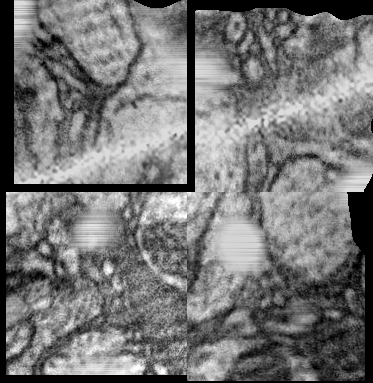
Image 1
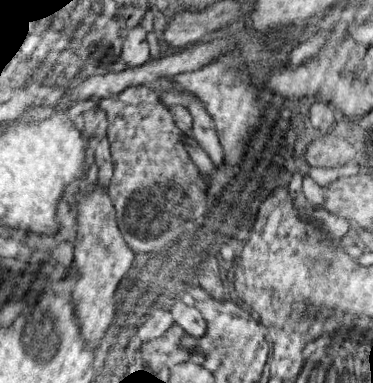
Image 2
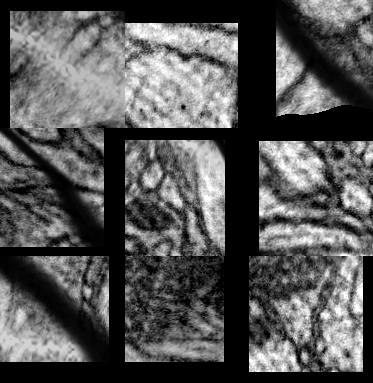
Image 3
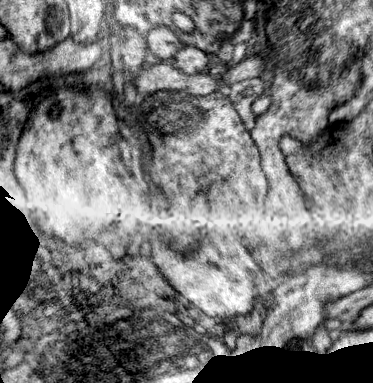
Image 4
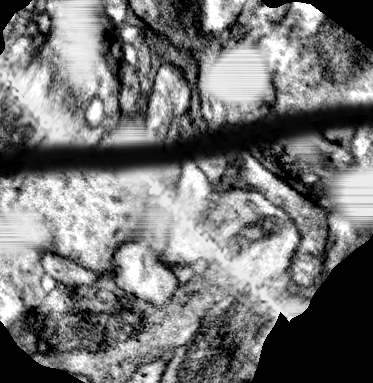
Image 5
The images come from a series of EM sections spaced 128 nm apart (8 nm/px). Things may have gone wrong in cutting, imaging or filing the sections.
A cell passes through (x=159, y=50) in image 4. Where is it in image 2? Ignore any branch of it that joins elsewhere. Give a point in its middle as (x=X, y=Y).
(x=162, y=321)

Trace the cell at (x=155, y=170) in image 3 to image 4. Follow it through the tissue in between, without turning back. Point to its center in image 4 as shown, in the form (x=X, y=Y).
(x=191, y=60)

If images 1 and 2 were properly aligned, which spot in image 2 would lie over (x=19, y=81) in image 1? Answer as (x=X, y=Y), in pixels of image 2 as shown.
(x=358, y=83)

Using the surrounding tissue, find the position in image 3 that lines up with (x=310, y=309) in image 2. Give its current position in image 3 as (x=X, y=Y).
(x=275, y=264)

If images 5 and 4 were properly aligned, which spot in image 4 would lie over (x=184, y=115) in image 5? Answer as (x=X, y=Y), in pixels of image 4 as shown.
(x=269, y=79)

